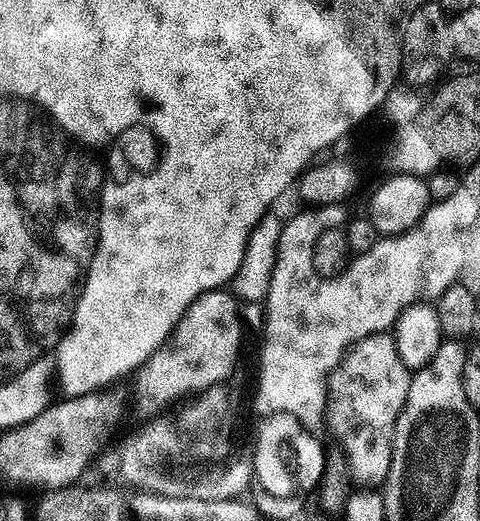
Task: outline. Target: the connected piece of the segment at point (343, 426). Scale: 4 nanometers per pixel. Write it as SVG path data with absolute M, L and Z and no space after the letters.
M379 332L373 336L362 338L357 344L345 352L343 358L340 359L340 364L328 376L328 405L324 411L327 431L332 432L335 443L344 451L344 455L348 458L348 465L352 471L352 479L360 486L380 486L388 477L390 470L390 462L392 461L392 435L396 429L396 419L402 410L402 406L406 402L406 394L410 394L410 382L412 381L412 372L406 366L406 362L402 362L402 358L398 358L398 350L396 349L396 337L388 332Z

